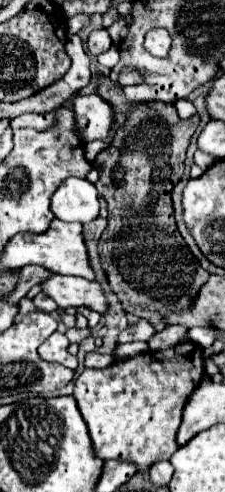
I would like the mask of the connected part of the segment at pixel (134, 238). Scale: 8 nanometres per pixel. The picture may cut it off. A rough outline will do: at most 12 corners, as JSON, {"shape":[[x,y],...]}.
{"shape":[[131,111],[95,157],[97,251],[123,311],[161,331],[209,273],[171,191],[199,115]]}

